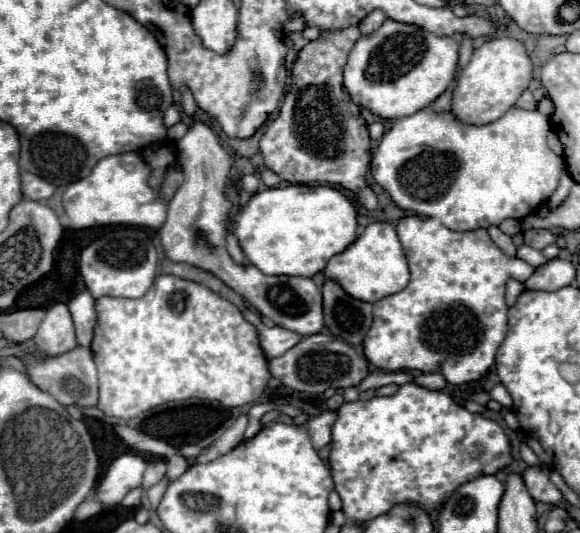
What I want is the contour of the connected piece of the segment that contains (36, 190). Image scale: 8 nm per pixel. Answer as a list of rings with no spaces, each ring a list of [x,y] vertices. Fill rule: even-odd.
[[[23,170],[21,172],[21,192],[25,198],[31,198],[31,200],[47,200],[53,196],[55,188],[53,184],[47,184],[43,178]]]

